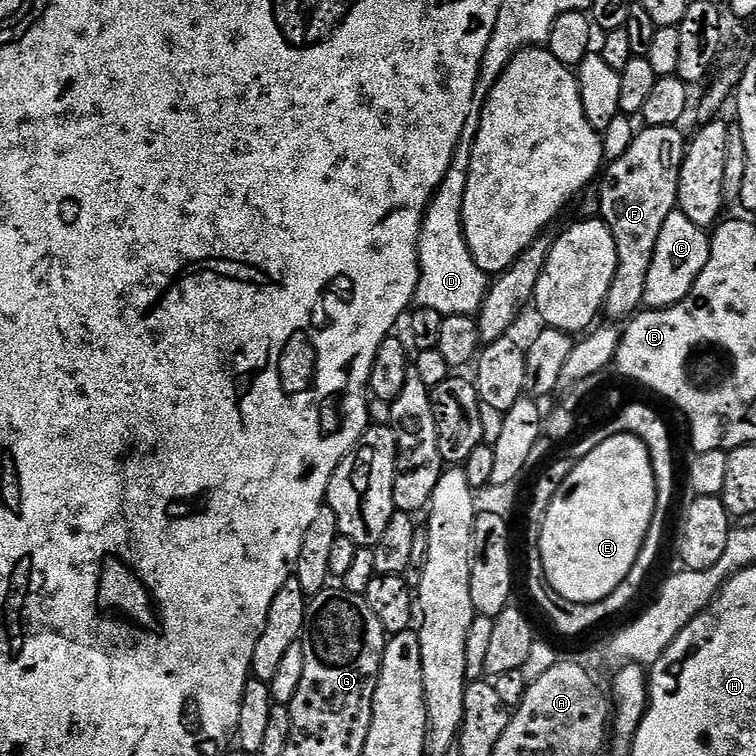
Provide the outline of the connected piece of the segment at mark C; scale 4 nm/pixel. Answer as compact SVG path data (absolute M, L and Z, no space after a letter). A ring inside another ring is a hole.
M672 212L670 218L662 222L662 234L658 234L658 246L654 246L654 262L650 262L650 274L646 274L644 304L653 309L668 308L682 302L706 266L709 247L710 236L705 229L690 222L684 212Z

